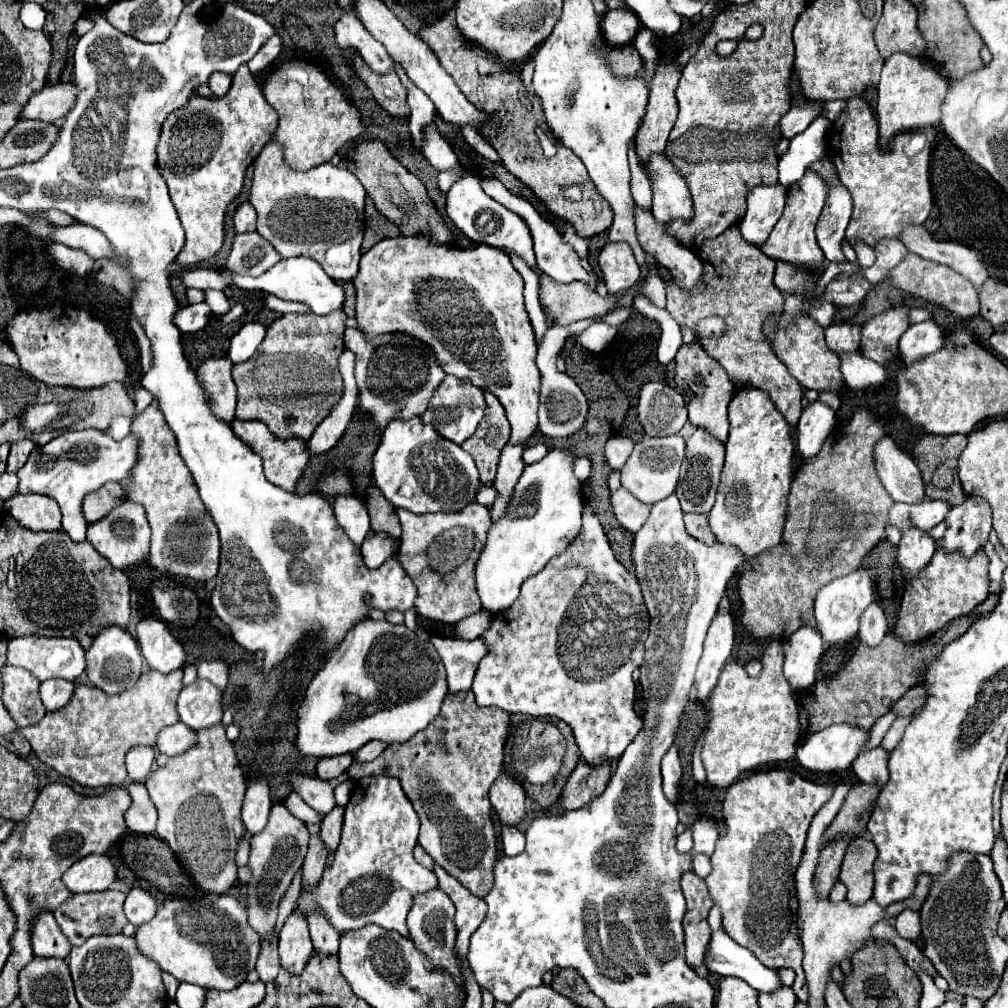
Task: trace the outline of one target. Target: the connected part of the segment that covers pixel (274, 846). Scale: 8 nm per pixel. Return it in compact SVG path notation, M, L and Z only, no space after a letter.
M278 803L270 811L268 825L250 839L250 859L248 867L252 871L252 879L246 885L246 911L248 923L260 935L262 941L268 941L274 935L274 925L278 917L278 903L290 887L296 871L302 867L306 851L308 851L310 833L306 825L296 819L284 803Z

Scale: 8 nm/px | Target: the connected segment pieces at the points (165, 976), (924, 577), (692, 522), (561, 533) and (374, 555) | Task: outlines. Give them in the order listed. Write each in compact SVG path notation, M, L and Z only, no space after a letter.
M166 972L162 973L162 979L163 979L163 984L166 990L166 996L170 1000L174 1000L176 991L180 983L178 983L178 981L176 981L176 979L174 979L174 977L170 975L170 973L166 973Z
M940 547L934 553L934 559L920 573L918 579L906 579L904 597L898 613L896 627L892 635L900 637L906 643L916 643L928 639L934 631L942 629L948 621L968 615L976 605L980 605L988 595L988 557L984 551L978 551L972 559L964 559L960 553L946 555Z
M684 515L684 525L688 535L692 535L694 539L698 539L704 545L712 545L716 541L716 537L712 535L710 527L708 527L708 517L706 515Z
M552 449L542 461L526 465L504 517L492 523L474 567L476 591L482 601L482 609L500 613L510 607L520 595L520 585L528 577L540 573L546 563L562 553L578 535L584 505L580 481L572 475L572 461L574 455L570 451Z
M374 533L367 538L362 545L362 557L364 565L368 569L380 567L386 559L390 559L396 552L399 544L392 541L392 538L384 533Z

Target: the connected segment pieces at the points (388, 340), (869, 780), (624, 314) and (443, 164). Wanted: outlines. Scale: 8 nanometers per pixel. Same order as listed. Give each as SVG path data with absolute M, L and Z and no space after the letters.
M350 327L346 329L346 347L350 351L356 353L356 383L358 383L358 403L356 403L356 417L368 417L378 431L384 431L386 425L392 421L392 419L400 419L400 421L406 421L406 419L412 419L412 417L418 417L426 411L426 405L434 393L434 389L442 383L444 379L444 371L442 367L436 363L436 357L434 353L424 345L420 343L418 339L414 337L408 337L408 335L382 335L382 337L376 337L372 339L370 343L364 341L364 335L360 335L362 331L356 329L356 327Z
M882 747L866 751L858 755L858 759L852 765L852 771L862 783L876 785L882 789L890 775L888 773L888 753Z
M618 309L618 311L610 313L610 315L608 315L606 319L602 319L602 321L606 321L606 323L610 323L610 325L618 327L620 323L624 323L624 321L632 315L632 311L634 311L634 309Z
M434 127L424 129L424 139L422 139L422 149L424 157L438 169L438 171L448 171L458 165L458 159L450 147L450 143L444 139L444 135Z

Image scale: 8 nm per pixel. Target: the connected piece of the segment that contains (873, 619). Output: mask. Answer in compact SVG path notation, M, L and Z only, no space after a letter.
M872 603L864 613L862 613L862 619L860 619L860 625L858 629L858 639L870 647L876 647L888 633L888 623L886 623L886 617L884 617L884 611L878 603Z

